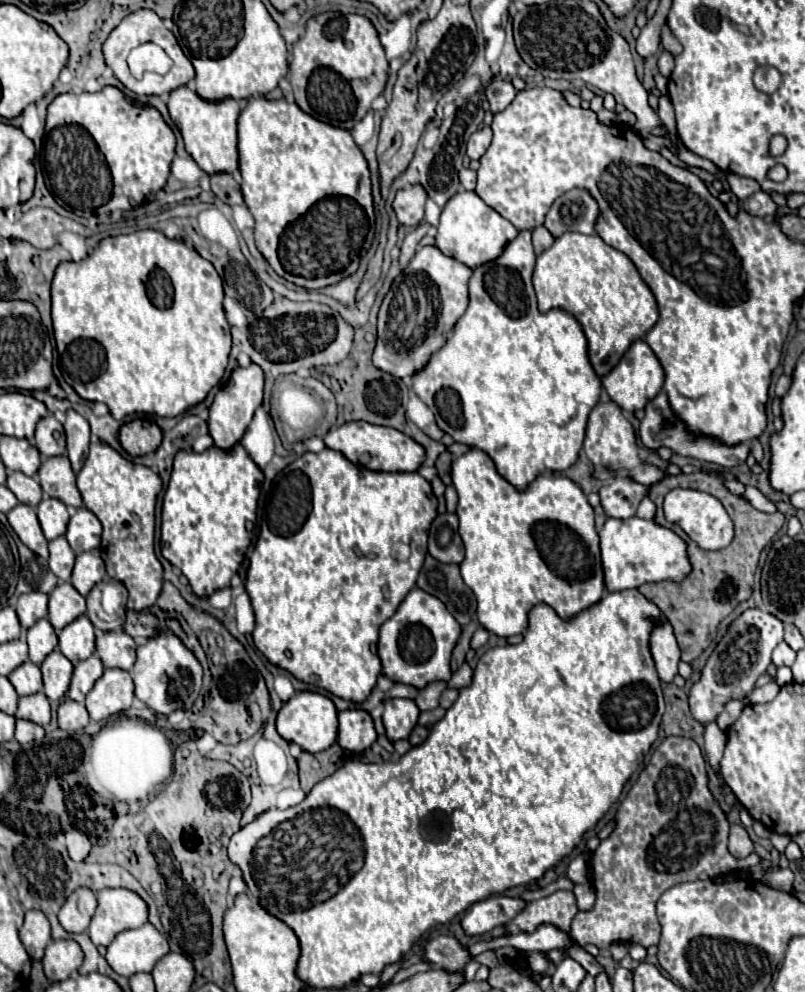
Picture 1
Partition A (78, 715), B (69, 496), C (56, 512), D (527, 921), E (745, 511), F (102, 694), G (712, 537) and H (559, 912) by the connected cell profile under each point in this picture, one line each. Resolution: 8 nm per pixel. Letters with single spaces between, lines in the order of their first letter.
A
B
C
D H
E
F
G

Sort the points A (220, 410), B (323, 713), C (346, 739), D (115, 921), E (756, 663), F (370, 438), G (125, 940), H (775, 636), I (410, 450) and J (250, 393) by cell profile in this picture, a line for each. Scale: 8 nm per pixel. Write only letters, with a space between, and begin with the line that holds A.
A J
B
C
D
E H
F I
G

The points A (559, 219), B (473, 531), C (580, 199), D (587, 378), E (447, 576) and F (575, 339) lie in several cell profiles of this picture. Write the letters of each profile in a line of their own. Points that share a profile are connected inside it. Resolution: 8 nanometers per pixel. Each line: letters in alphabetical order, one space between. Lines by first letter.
A C
B
D F
E

